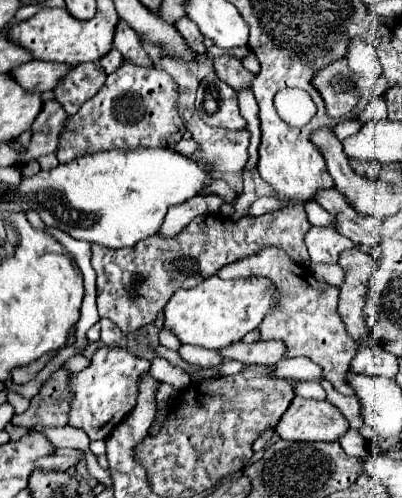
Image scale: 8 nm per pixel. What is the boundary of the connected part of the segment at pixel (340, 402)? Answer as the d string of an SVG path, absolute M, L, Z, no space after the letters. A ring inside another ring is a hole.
M320 378L318 382L320 382L322 388L326 390L328 402L334 404L336 408L339 408L341 412L346 414L346 420L348 420L350 428L352 428L352 430L360 430L360 428L362 428L360 400L358 400L356 396L342 396L342 394L338 394L338 390L336 390L326 378Z

